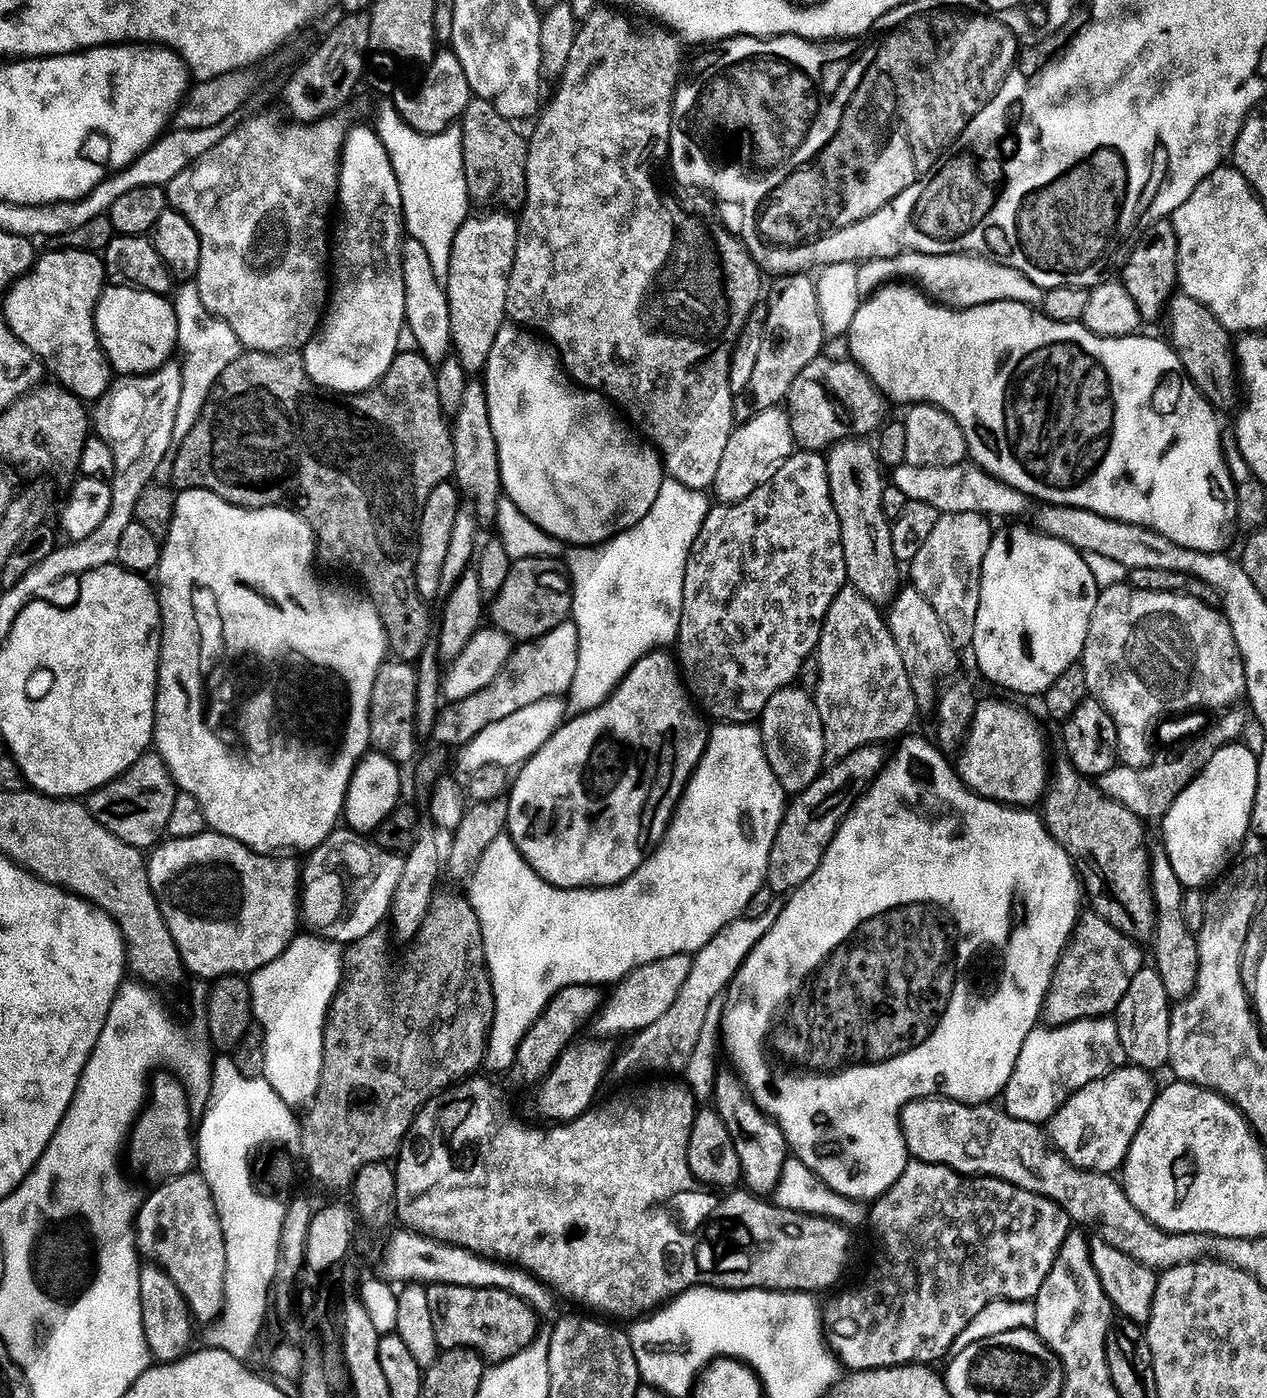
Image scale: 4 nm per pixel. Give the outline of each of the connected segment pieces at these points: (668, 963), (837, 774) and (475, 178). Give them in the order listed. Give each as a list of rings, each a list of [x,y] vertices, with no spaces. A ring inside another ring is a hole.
[[[691,955],[662,958],[658,962],[650,962],[646,966],[629,971],[611,989],[612,997],[607,997],[602,1011],[599,1013],[600,1032],[604,1038],[613,1038],[619,1032],[643,1033],[645,1028],[658,1022],[670,1006],[674,1006],[674,998],[678,998],[678,990],[686,984],[690,976],[693,957]]]
[[[876,746],[859,748],[857,752],[852,752],[844,760],[825,767],[821,771],[818,779],[810,787],[799,793],[796,800],[787,805],[784,820],[780,824],[778,834],[772,843],[768,858],[768,874],[766,877],[769,885],[773,884],[778,891],[787,893],[789,890],[795,890],[802,887],[805,882],[812,876],[816,875],[816,867],[820,865],[824,857],[824,851],[830,846],[830,842],[836,837],[836,831],[839,830],[840,824],[850,811],[850,805],[857,799],[858,794],[863,793],[868,785],[876,778],[877,772],[884,766],[886,759],[885,753],[880,753],[881,749]]]
[[[473,99],[462,117],[464,129],[463,170],[469,199],[473,203],[502,204],[507,213],[521,211],[528,196],[526,186],[526,166],[528,165],[528,145],[514,130],[515,125],[494,110],[492,103]]]

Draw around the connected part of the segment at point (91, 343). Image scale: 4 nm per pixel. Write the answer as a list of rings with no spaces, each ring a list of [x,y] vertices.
[[[48,252],[39,257],[32,271],[13,283],[4,304],[8,329],[31,350],[49,373],[57,376],[59,383],[85,402],[97,402],[108,395],[110,365],[96,335],[96,307],[106,287],[104,262],[92,252]]]

